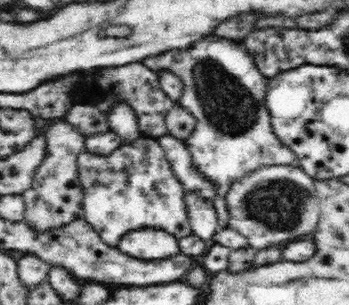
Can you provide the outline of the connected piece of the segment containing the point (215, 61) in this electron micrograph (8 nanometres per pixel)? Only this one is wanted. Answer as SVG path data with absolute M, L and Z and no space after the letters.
M207 36L199 42L195 42L195 46L189 46L187 50L169 50L161 56L145 58L141 64L145 64L151 70L169 70L183 82L183 90L179 102L176 101L176 104L187 109L197 120L195 131L183 141L191 152L197 170L217 186L214 205L221 229L229 227L226 196L233 183L242 176L256 171L258 167L297 166L296 154L277 140L277 136L273 134L273 128L269 124L270 114L266 107L265 97L270 79L262 75L261 71L256 68L253 58L247 53L242 42L229 42L229 40Z

